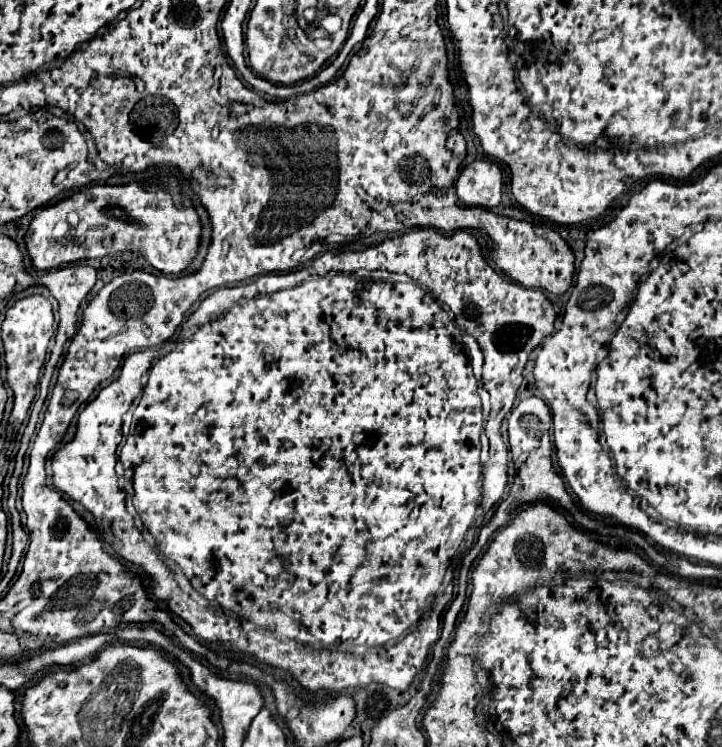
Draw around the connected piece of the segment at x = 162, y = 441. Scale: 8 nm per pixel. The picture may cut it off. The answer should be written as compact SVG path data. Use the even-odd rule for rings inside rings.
M428 228L428 230L414 230L414 232L406 232L406 234L400 234L400 236L388 238L388 240L384 240L382 244L376 245L374 248L366 248L363 251L343 250L336 255L334 255L334 252L327 251L312 262L309 270L312 270L312 268L320 270L320 268L322 268L322 266L320 266L320 262L330 262L330 268L332 268L334 272L308 272L308 268L306 268L306 272L304 272L304 270L298 270L298 272L290 272L290 274L270 274L270 276L262 276L262 278L258 278L256 282L246 284L246 286L238 286L238 288L224 287L216 290L212 296L208 296L202 300L198 310L192 313L188 320L182 324L182 334L180 335L181 337L184 336L186 338L176 340L174 350L172 350L172 352L168 352L166 356L162 356L162 358L158 359L152 368L150 367L150 364L152 364L154 356L152 356L152 352L150 352L150 350L140 350L127 356L126 362L122 364L122 370L120 370L118 380L114 380L114 382L110 382L108 386L104 386L104 388L98 392L98 396L96 396L92 402L88 402L88 404L86 404L86 408L80 412L80 418L78 418L78 424L76 424L76 434L74 434L74 438L72 438L70 442L66 442L60 450L56 450L56 452L52 454L52 458L50 458L50 460L52 460L52 482L54 482L54 488L56 488L56 490L60 490L60 492L68 494L72 500L80 502L80 504L82 504L82 506L92 514L92 518L94 518L96 526L98 526L100 530L104 530L104 532L106 532L106 536L108 536L108 540L110 540L112 550L114 550L122 560L126 560L128 564L132 564L132 566L140 568L144 574L148 574L148 576L150 576L152 596L154 596L156 600L166 602L168 610L170 610L172 614L176 614L178 618L182 618L182 620L192 628L194 636L196 636L196 638L200 638L202 642L208 642L210 646L214 646L214 648L218 648L218 650L224 650L224 652L232 652L232 654L236 654L236 652L252 654L258 662L264 662L264 664L268 664L268 666L274 666L274 668L278 668L278 670L288 672L288 674L290 674L290 676L292 676L292 678L294 678L294 680L304 688L304 690L308 690L308 692L312 692L312 694L314 694L314 692L320 692L320 690L324 690L324 692L332 694L332 692L342 692L342 690L348 690L348 688L364 688L364 686L368 686L368 684L384 684L384 686L388 686L388 688L394 688L394 690L406 692L406 690L410 690L410 688L412 688L414 678L422 672L422 668L424 668L424 664L426 664L426 658L428 658L428 652L430 652L430 646L432 646L432 644L438 640L438 636L440 636L440 632L438 632L438 630L440 630L441 626L442 612L444 612L446 604L448 604L448 602L453 598L452 588L446 588L442 596L436 596L436 594L438 594L438 588L440 588L440 584L442 584L442 580L444 580L444 574L446 574L448 566L450 566L452 560L460 554L460 545L464 543L465 534L468 532L470 526L472 526L472 522L474 522L476 508L480 506L482 496L484 496L484 500L488 500L488 510L490 510L494 504L498 504L498 502L502 500L502 496L504 496L504 490L506 490L506 484L508 484L508 448L506 448L506 444L504 444L504 440L502 440L500 424L502 424L504 416L512 410L512 404L514 404L514 398L516 398L518 386L520 386L520 382L522 382L522 370L524 370L524 366L526 366L528 354L530 354L530 352L532 352L532 350L542 342L542 338L546 338L546 336L550 336L550 334L554 332L556 310L554 310L552 302L546 298L546 294L544 294L542 290L536 290L536 288L524 288L524 286L516 284L514 280L508 280L506 276L500 276L500 274L498 274L498 272L488 264L488 260L484 258L484 254L482 254L482 248L480 248L478 240L476 240L472 234L464 232L464 230L454 232L454 234L440 234L440 232L430 230L430 228ZM359 269L366 269L368 271L388 270L388 272L404 272L404 274L412 276L420 286L428 288L428 292L426 292L426 290L422 290L420 286L412 284L412 282L404 284L404 282L394 282L394 280L376 280L376 278L364 278L364 276L354 274L354 272ZM438 300L440 300L442 304L448 304L448 306L450 306L450 310L452 310L452 314L454 314L454 320L456 320L456 322L446 314L446 310L440 306L440 302L438 302ZM148 368L150 368L148 384L142 388L142 374L144 374L144 372L148 372ZM481 377L482 384L484 384L484 388L488 390L488 394L490 394L490 402L492 402L492 410L490 410L490 416L488 416L488 422L486 422L486 432L488 432L488 438L490 438L490 462L488 462L488 468L484 468L484 486L482 486L482 462L480 462L480 432L482 432L482 429L484 428L485 420L482 418L482 402L480 402L480 396L478 396L478 392L476 392L476 390L478 390L478 384L480 384ZM127 497L131 497L131 510L127 508ZM135 517L140 517L140 520L144 522L145 531L150 532L150 534L152 534L152 538L156 540L156 548L158 548L158 552L160 552L168 562L172 562L172 566L174 566L174 568L178 568L178 570L180 570L180 572L190 580L192 588L194 588L198 594L196 594L196 592L194 592L194 594L184 594L184 592L178 588L178 584L176 584L176 580L174 580L174 574L172 574L172 572L162 564L162 560L158 558L156 548L150 548L150 546L146 546L146 544L144 544L142 532L134 526ZM208 600L210 600L210 602L216 602L216 604L218 604L218 606L222 606L224 610L230 610L230 612L232 612L234 616L238 616L240 620L250 620L250 622L254 622L258 628L268 630L268 632L272 632L272 634L276 634L276 636L280 636L280 638L284 638L284 640L294 640L294 642L298 642L298 644L306 644L306 646L320 644L322 648L343 650L348 654L348 656L344 656L344 652L312 652L312 648L300 648L300 646L296 646L296 644L284 644L284 640L264 640L264 636L256 636L256 632L246 632L246 634L244 634L244 632L240 632L240 622L238 622L238 620L234 620L234 618L230 616L230 612L224 612L222 608L216 608L216 604L208 604Z

